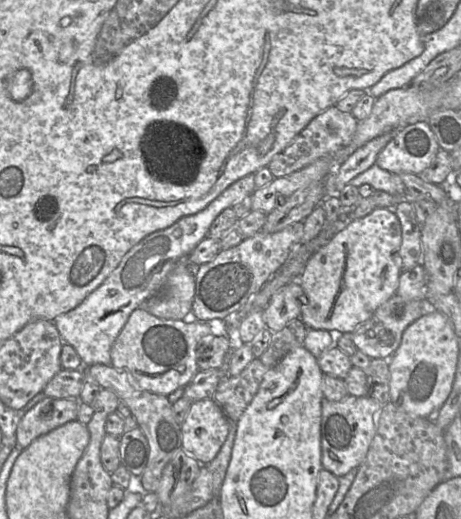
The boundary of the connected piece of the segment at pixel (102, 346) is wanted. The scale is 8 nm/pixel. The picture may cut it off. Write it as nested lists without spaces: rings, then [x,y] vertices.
[[[254,174],[244,176],[230,184],[200,212],[182,217],[170,227],[149,234],[123,256],[115,270],[76,308],[52,321],[63,342],[77,351],[83,366],[111,365],[112,345],[130,314],[163,289],[169,272],[208,236],[211,224],[223,210],[252,195],[255,190]]]

